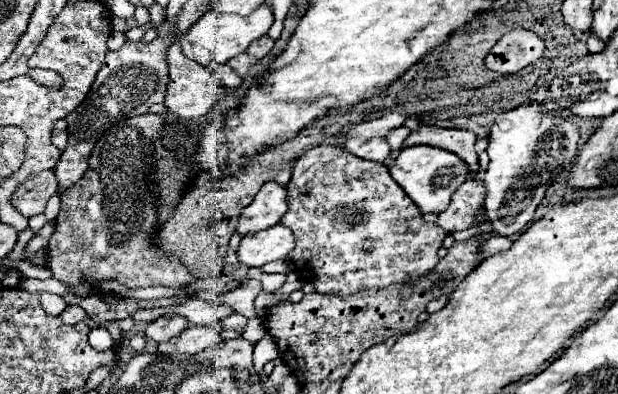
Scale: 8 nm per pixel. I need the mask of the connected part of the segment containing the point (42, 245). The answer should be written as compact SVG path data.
M47 222L45 226L29 241L25 250L27 259L33 257L38 251L46 249L49 239L55 231L55 222Z

